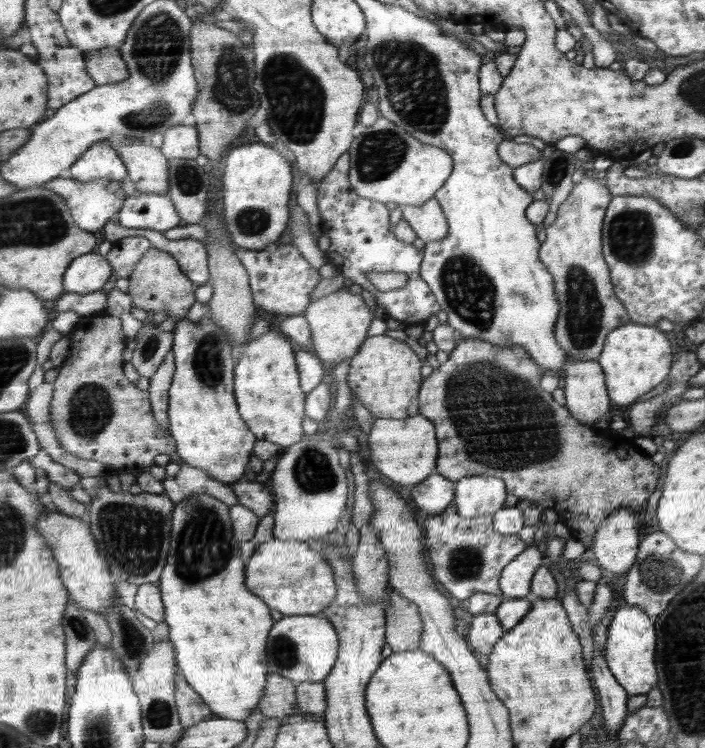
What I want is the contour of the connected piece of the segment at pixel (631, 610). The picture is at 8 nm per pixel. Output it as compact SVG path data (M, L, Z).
M620 605L614 614L608 629L606 629L606 647L604 647L605 661L610 672L618 684L630 696L645 695L658 686L658 674L654 664L654 651L656 651L655 624L650 622L650 615L637 606Z

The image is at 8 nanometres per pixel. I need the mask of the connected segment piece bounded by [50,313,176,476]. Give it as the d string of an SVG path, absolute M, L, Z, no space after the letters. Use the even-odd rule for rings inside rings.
M85 315L76 324L70 339L70 354L59 368L58 376L53 383L53 397L50 401L50 424L58 443L68 454L82 460L94 460L108 465L113 474L142 474L150 470L154 464L154 456L158 454L176 453L176 444L170 432L162 431L156 422L155 412L150 408L148 392L136 388L122 372L122 350L126 348L126 340L122 334L122 326L117 317Z

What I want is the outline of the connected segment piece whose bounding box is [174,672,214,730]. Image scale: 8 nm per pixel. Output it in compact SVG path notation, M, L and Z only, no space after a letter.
M179 672L175 674L176 688L174 702L178 712L178 719L184 730L210 719L214 713L203 702L203 698L187 683Z

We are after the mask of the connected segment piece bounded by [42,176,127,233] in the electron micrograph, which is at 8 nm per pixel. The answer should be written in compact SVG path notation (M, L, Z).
M56 177L50 181L44 182L44 190L52 190L56 194L60 194L64 202L67 203L71 211L72 218L75 219L76 226L80 230L87 230L94 233L99 231L112 218L115 218L120 210L123 209L122 204L126 200L126 191L122 189L122 184L126 182L116 181L114 179L94 179L88 182L80 182L73 178Z

